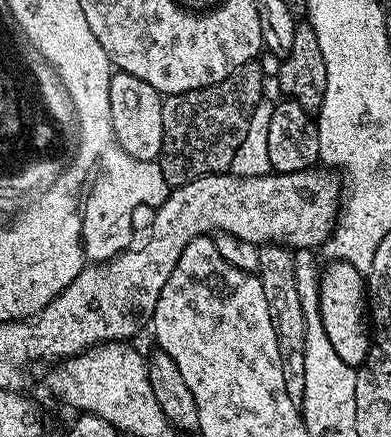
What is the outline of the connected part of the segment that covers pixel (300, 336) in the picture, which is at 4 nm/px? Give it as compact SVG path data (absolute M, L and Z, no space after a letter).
M280 243L260 246L256 276L261 278L263 295L267 295L267 307L271 323L275 327L275 339L279 343L279 355L283 363L283 383L287 383L287 395L291 395L291 399L299 403L303 399L303 355L307 339L307 319L303 319L303 306L299 303L293 255L294 250Z

